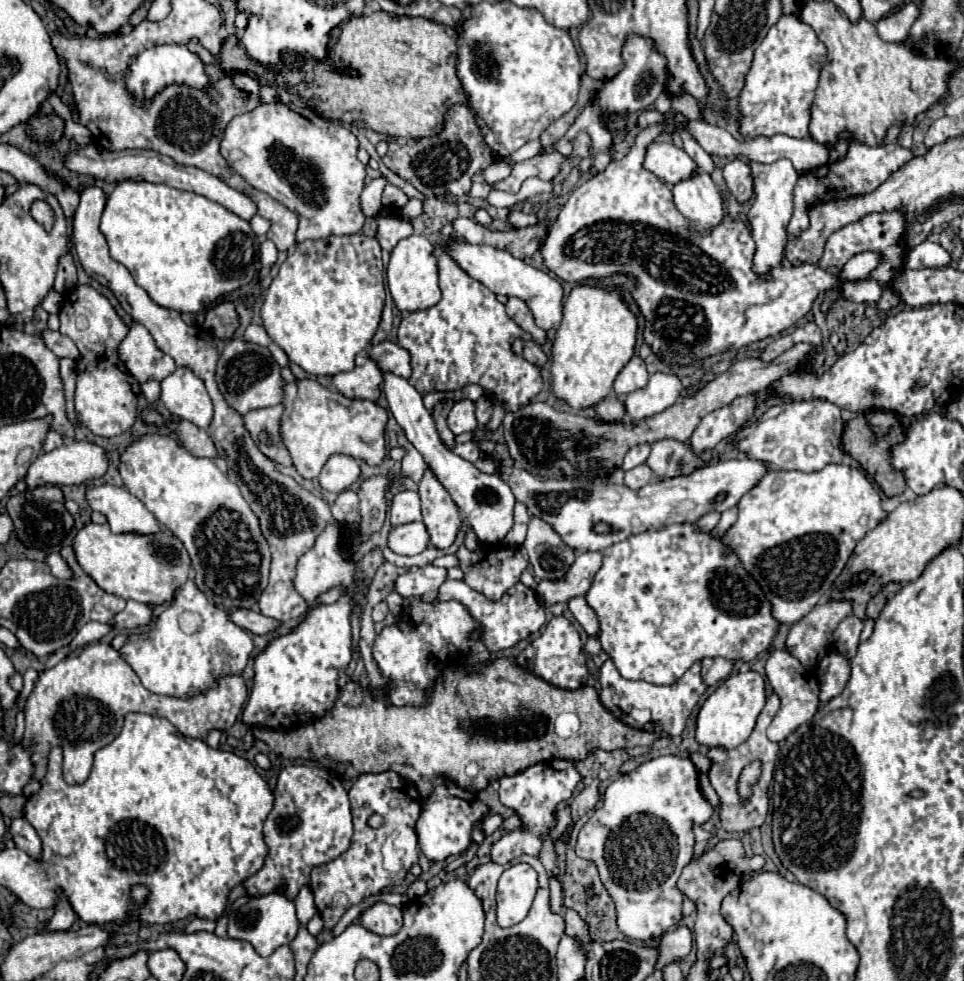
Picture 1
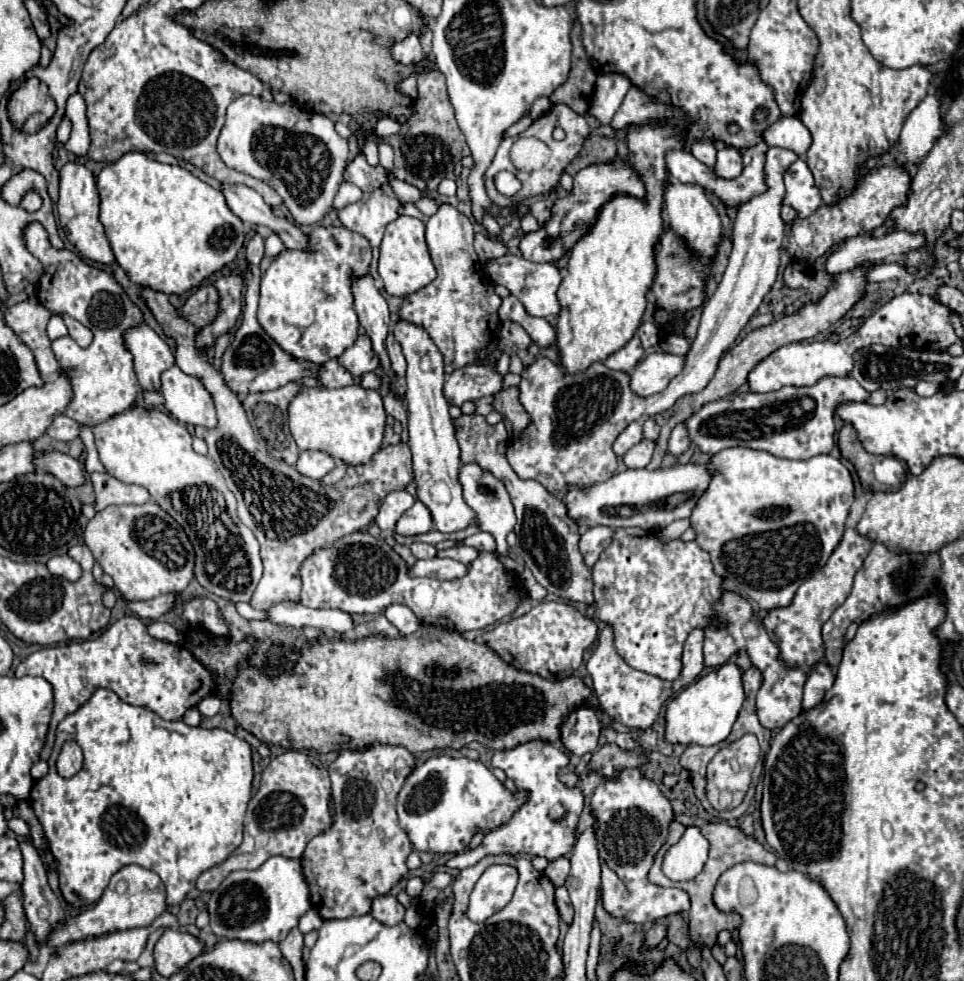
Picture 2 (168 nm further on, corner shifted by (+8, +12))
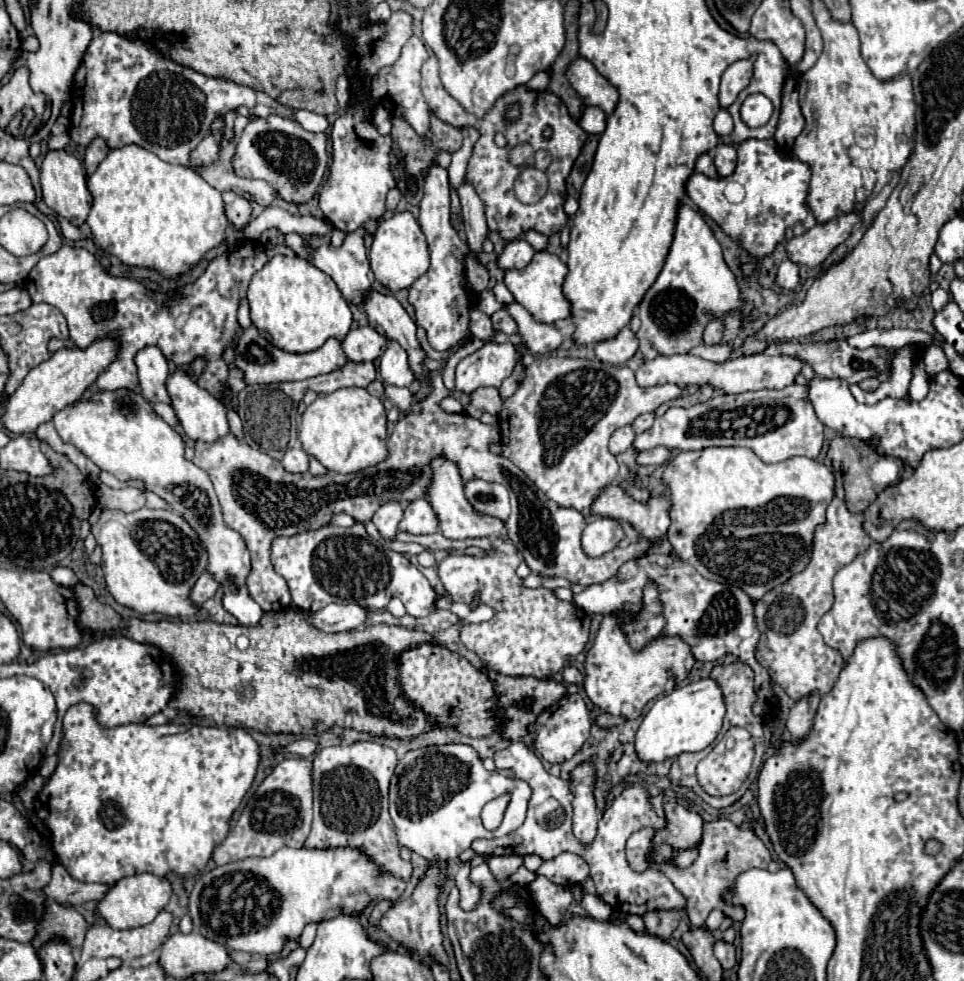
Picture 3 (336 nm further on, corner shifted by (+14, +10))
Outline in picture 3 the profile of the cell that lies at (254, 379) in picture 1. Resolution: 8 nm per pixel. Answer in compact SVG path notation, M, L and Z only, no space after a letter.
M249 326L241 330L241 336L235 340L235 366L243 372L243 380L247 386L253 384L277 384L277 382L293 382L293 380L305 380L319 374L329 374L333 370L339 370L345 366L347 358L341 350L339 340L327 340L319 350L307 352L307 354L291 354L281 348L275 348L269 344L255 326Z

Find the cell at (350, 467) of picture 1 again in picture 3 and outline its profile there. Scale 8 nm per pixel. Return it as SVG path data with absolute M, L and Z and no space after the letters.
M291 448L283 456L281 464L285 466L285 470L289 470L293 474L305 474L305 472L309 472L309 454L305 454L301 448Z

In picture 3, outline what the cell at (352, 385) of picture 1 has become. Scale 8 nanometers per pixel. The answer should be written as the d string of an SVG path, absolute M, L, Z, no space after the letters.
M371 326L355 328L343 340L343 352L349 362L375 362L387 346L387 338L377 334Z

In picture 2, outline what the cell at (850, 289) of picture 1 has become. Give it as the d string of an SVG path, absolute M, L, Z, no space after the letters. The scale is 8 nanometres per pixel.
M879 262L867 274L869 282L873 282L873 284L881 284L881 282L895 280L895 278L901 278L901 276L905 276L905 268L897 262Z

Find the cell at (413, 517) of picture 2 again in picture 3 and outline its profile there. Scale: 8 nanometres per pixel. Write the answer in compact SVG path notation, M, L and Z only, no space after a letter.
M417 498L405 508L405 516L399 522L399 530L409 534L433 534L439 530L437 518L425 498Z

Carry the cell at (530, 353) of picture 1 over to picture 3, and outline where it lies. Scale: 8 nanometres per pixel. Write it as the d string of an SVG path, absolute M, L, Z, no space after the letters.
M499 310L497 314L493 314L491 322L495 332L505 332L507 336L517 334L517 324L513 322L513 318L509 318L509 314L505 314L505 310Z

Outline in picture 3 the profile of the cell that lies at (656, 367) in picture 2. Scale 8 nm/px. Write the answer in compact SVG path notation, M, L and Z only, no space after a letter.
M679 354L679 356L657 356L653 360L643 362L635 376L637 384L641 388L651 388L651 386L661 386L667 382L679 384L679 386L701 386L701 384L711 384L717 390L723 390L725 394L741 394L749 390L763 390L763 388L785 388L795 382L795 378L801 374L803 360L797 356L785 356L785 354L755 354L755 356L743 356L727 362L709 362L697 356L689 354Z

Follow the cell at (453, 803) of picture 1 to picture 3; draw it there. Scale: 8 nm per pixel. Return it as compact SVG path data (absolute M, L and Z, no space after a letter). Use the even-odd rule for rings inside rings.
M445 744L445 746L427 746L427 748L419 748L419 750L411 750L407 752L397 768L395 768L395 776L391 778L391 792L389 792L389 814L395 822L397 828L397 838L399 844L417 852L419 856L423 856L425 860L433 862L433 860L457 860L457 856L467 850L471 846L473 840L477 838L497 838L497 836L505 836L509 832L513 832L515 828L519 828L525 820L525 812L527 812L527 802L531 798L531 788L527 782L521 780L511 780L499 772L487 772L477 756L477 752L467 746L467 744ZM511 792L511 804L509 804L509 814L505 814L503 824L495 830L489 832L483 828L481 824L481 810L483 806L505 794Z

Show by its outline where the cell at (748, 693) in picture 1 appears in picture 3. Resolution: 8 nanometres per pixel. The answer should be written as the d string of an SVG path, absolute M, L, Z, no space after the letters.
M701 678L699 682L675 688L669 696L659 698L643 718L635 740L639 758L647 762L661 762L665 758L675 758L683 752L705 750L719 734L725 710L727 708L723 688L713 678Z

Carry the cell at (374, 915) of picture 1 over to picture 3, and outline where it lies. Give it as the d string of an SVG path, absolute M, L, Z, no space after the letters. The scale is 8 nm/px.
M429 868L427 876L419 882L411 898L407 900L397 900L381 918L379 928L387 932L393 940L399 944L417 950L423 956L425 964L431 964L431 958L447 964L447 954L443 950L443 934L439 928L439 910L437 910L437 898L439 898L439 888L443 884L443 874L437 868Z

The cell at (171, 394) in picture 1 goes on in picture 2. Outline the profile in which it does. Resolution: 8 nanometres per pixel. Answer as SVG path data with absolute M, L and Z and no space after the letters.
M177 364L163 372L161 392L173 418L191 426L215 428L215 404L197 376L185 374Z

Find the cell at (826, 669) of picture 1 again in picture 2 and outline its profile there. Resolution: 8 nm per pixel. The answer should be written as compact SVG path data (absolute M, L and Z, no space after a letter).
M817 664L815 668L813 668L813 672L809 674L809 678L807 678L807 682L805 682L805 692L803 692L803 710L811 710L811 708L815 708L821 700L823 700L823 696L825 696L825 692L833 686L833 682L835 682L835 674L833 674L833 670L827 666L827 664Z

